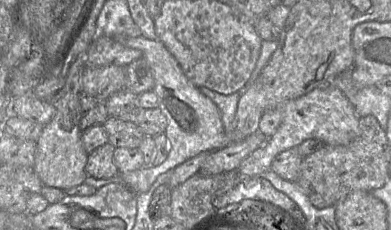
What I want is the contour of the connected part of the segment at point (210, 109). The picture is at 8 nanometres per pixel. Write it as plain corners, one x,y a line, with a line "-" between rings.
140,35
118,37
116,40
126,47
142,52
142,57
146,59
153,73
153,91
158,97
158,108
167,120
165,134
169,140
169,154
166,160
158,166
144,165
140,169
121,173
123,183
138,195
147,192
159,175
173,170
201,152
218,150
230,143
216,104
188,80
177,60
159,39
151,40

